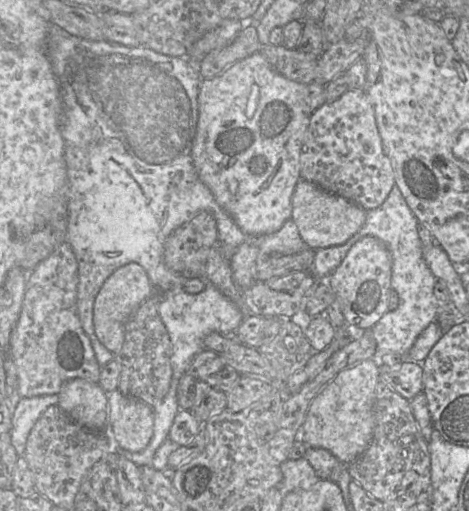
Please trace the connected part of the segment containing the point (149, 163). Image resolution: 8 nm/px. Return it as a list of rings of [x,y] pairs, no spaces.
[[[51,24],[49,26],[49,31],[48,31],[48,36],[47,36],[47,56],[49,58],[49,61],[52,65],[52,70],[53,73],[55,74],[55,77],[58,81],[59,84],[59,88],[60,88],[60,92],[61,92],[61,103],[62,103],[62,112],[61,112],[61,121],[60,121],[60,129],[61,129],[61,136],[62,139],[64,141],[64,152],[65,152],[65,160],[66,160],[66,167],[67,167],[67,180],[68,180],[68,228],[67,228],[67,235],[66,235],[66,240],[70,243],[73,252],[75,254],[75,257],[77,259],[77,263],[78,263],[78,286],[77,286],[77,310],[78,310],[78,315],[79,315],[79,319],[81,321],[81,325],[82,328],[84,330],[84,332],[87,334],[96,360],[98,362],[98,365],[100,368],[104,367],[107,363],[109,363],[110,361],[114,360],[115,358],[115,354],[113,354],[112,352],[110,352],[108,349],[106,349],[106,347],[99,341],[98,337],[95,334],[95,330],[94,330],[94,324],[93,324],[93,307],[94,307],[94,301],[96,299],[96,296],[98,294],[98,292],[100,291],[102,285],[104,284],[104,282],[106,281],[106,279],[119,267],[130,263],[130,262],[136,262],[139,265],[141,265],[149,279],[150,282],[152,284],[153,287],[153,296],[156,300],[156,304],[157,304],[157,310],[159,313],[159,316],[163,322],[163,324],[165,325],[167,332],[169,334],[169,338],[170,338],[170,342],[171,342],[171,366],[172,366],[172,379],[171,379],[171,383],[170,383],[170,388],[167,392],[167,394],[165,395],[165,397],[162,399],[162,401],[157,404],[156,406],[152,407],[153,409],[153,413],[154,413],[154,429],[153,429],[153,437],[150,441],[150,443],[146,446],[145,449],[143,449],[140,452],[129,452],[126,450],[123,450],[122,448],[120,448],[117,444],[115,445],[114,451],[118,454],[118,456],[123,456],[124,458],[130,460],[131,462],[133,462],[136,466],[138,467],[144,467],[144,466],[152,466],[152,460],[153,457],[157,451],[157,449],[166,441],[166,439],[169,437],[169,431],[171,429],[171,426],[174,422],[175,416],[177,415],[177,413],[179,412],[180,408],[178,405],[178,401],[177,401],[177,387],[179,384],[179,381],[181,379],[181,377],[185,374],[185,372],[188,370],[188,368],[190,367],[192,361],[194,360],[194,358],[196,357],[196,355],[198,353],[200,353],[205,347],[204,347],[204,339],[207,335],[209,335],[212,332],[218,332],[221,334],[229,334],[232,332],[235,332],[236,329],[238,328],[238,326],[240,325],[240,323],[244,320],[244,316],[241,313],[241,311],[239,310],[239,308],[230,300],[228,299],[225,295],[223,295],[219,289],[217,289],[214,285],[206,282],[206,286],[205,289],[203,291],[201,291],[200,293],[197,294],[189,294],[187,292],[185,292],[182,288],[183,286],[183,281],[184,278],[198,278],[198,277],[184,277],[181,274],[178,274],[172,270],[170,270],[165,262],[164,262],[164,258],[163,258],[163,254],[164,254],[164,245],[165,245],[165,241],[166,239],[169,237],[169,235],[179,226],[181,226],[182,224],[190,221],[191,219],[193,219],[196,215],[198,215],[201,212],[210,212],[212,215],[216,214],[214,212],[214,210],[219,210],[217,208],[217,206],[214,204],[214,202],[217,202],[214,195],[212,194],[212,192],[210,191],[210,189],[199,179],[197,172],[195,170],[194,164],[193,164],[193,159],[191,156],[191,150],[192,150],[192,145],[193,145],[193,140],[195,137],[195,133],[196,133],[196,128],[197,128],[197,121],[198,121],[198,115],[199,115],[199,89],[200,89],[200,85],[201,85],[201,81],[202,78],[199,75],[199,72],[197,71],[197,64],[194,64],[192,60],[190,60],[190,58],[181,58],[181,57],[176,57],[176,56],[170,56],[170,55],[165,55],[162,53],[158,53],[148,47],[127,47],[121,44],[115,44],[115,43],[111,43],[108,42],[107,40],[102,40],[102,41],[92,41],[92,40],[87,40],[87,39],[83,39],[74,35],[69,34],[67,31],[65,31],[64,29],[62,29],[61,27]]]

